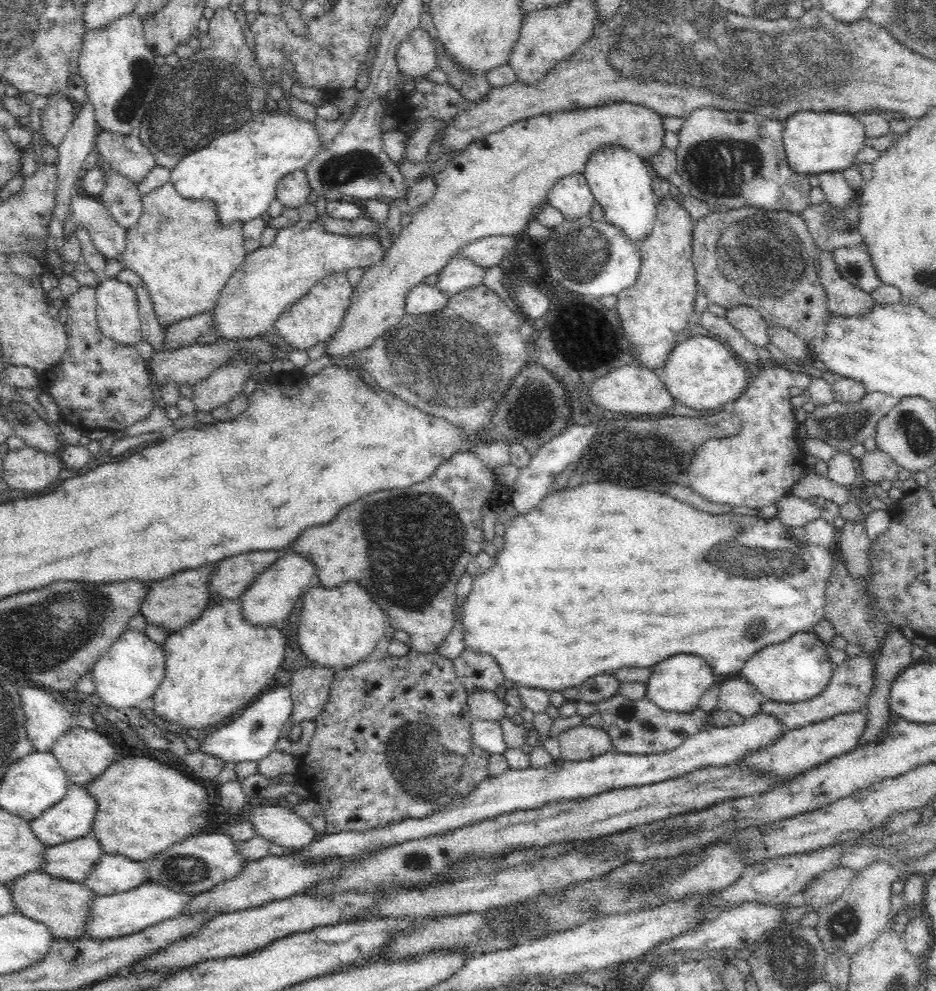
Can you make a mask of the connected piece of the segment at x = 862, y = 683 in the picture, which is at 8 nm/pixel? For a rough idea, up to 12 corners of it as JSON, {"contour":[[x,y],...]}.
{"contour":[[849,656],[804,702],[766,700],[760,711],[788,729],[860,711],[875,680],[874,661]]}

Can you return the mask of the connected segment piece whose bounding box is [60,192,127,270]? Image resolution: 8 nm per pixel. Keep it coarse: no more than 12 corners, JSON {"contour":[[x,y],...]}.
{"contour":[[78,192],[62,222],[64,242],[78,225],[105,258],[122,258],[127,229],[102,202]]}

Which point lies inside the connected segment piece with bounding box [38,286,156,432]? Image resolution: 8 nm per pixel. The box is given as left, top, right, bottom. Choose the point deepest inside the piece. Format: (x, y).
(98, 383)

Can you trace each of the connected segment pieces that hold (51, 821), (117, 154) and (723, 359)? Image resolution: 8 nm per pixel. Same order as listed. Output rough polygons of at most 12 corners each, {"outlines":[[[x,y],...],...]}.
{"outlines":[[[68,783],[29,825],[46,847],[90,836],[96,801]],[[99,129],[94,150],[134,184],[157,165],[137,132]],[[682,336],[662,366],[669,394],[726,409],[752,379],[726,344]]]}

